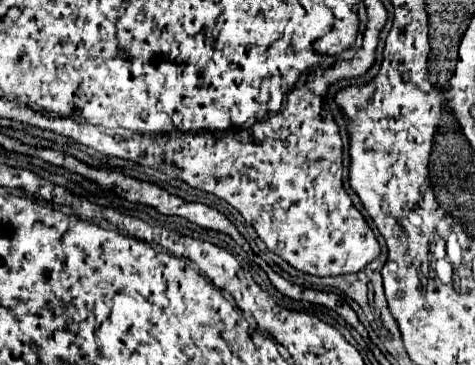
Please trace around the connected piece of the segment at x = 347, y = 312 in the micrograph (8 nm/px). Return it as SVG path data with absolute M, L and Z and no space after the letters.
M342 303L342 305L338 305L336 307L336 311L338 311L338 315L348 323L348 325L352 325L358 333L366 333L366 329L364 329L364 325L360 323L360 319L358 319L358 315L356 315L356 311L350 307L350 305L346 305L346 303Z

